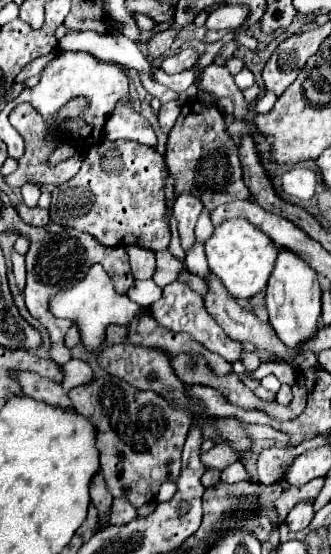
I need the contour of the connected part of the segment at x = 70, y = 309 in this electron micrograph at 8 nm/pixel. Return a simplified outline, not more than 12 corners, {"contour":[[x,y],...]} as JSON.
{"contour":[[102,265],[50,299],[96,353],[110,325],[128,325],[140,307],[118,293]]}

